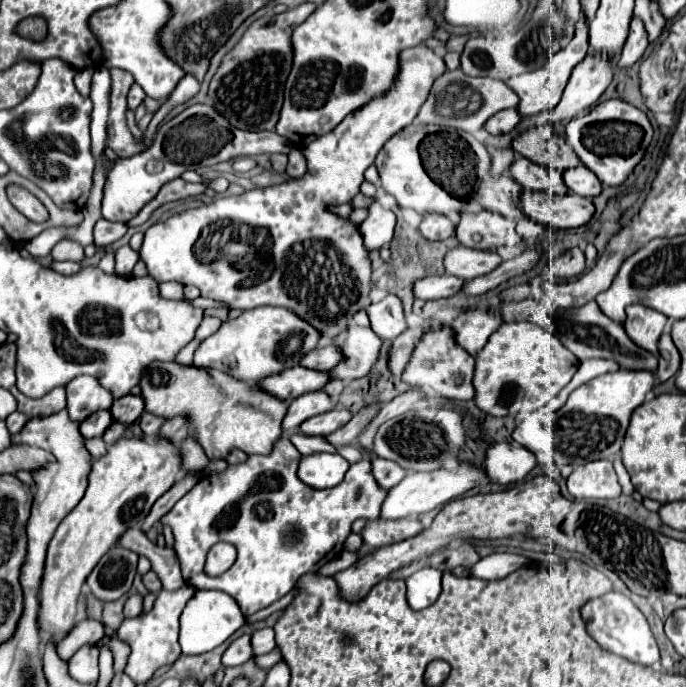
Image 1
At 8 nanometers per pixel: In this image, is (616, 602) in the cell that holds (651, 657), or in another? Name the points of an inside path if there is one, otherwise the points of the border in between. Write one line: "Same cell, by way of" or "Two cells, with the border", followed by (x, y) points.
Same cell, by way of (630, 628)

